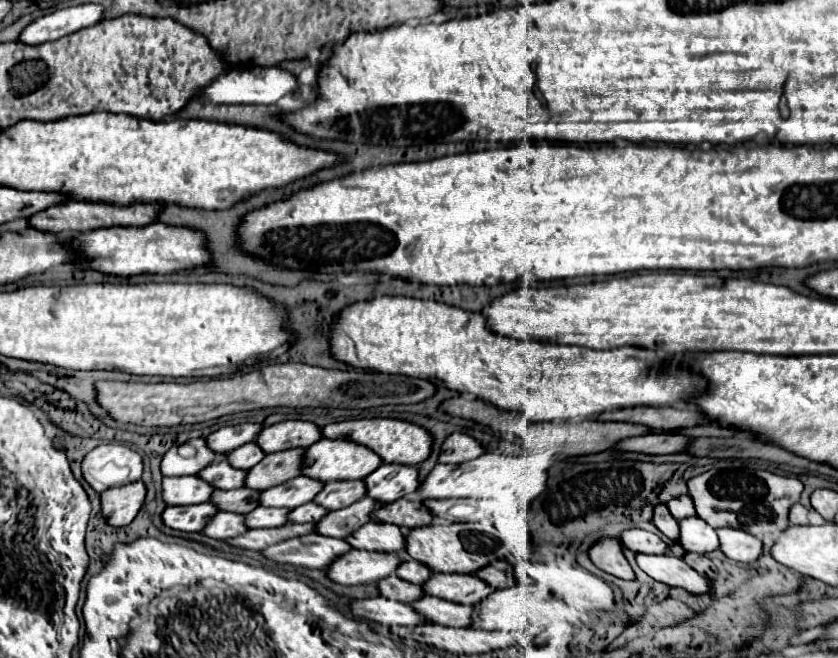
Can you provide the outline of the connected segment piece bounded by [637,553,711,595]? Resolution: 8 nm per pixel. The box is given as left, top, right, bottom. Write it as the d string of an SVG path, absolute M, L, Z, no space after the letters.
M637 555L639 567L653 579L667 583L671 587L683 587L693 595L703 595L711 591L711 579L697 573L691 565L675 555Z

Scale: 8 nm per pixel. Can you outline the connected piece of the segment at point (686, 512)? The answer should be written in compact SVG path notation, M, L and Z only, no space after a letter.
M679 495L679 497L675 497L675 499L671 499L669 503L667 503L667 507L669 507L669 511L673 513L673 517L675 519L687 519L687 517L693 517L693 515L697 515L695 513L695 505L693 505L693 499L689 497L689 495Z

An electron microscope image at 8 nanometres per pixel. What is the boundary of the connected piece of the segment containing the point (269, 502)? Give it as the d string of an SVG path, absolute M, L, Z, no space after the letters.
M301 475L301 477L295 477L293 481L287 481L285 485L267 489L261 495L261 505L295 509L297 505L305 505L305 503L313 501L321 493L323 487L325 487L323 481L315 481L311 477Z

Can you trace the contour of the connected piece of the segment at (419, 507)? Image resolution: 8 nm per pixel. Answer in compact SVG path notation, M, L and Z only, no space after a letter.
M397 499L393 503L387 503L377 513L373 513L373 517L409 529L415 529L419 525L403 525L403 523L433 523L433 513L423 503L413 503L407 499Z

